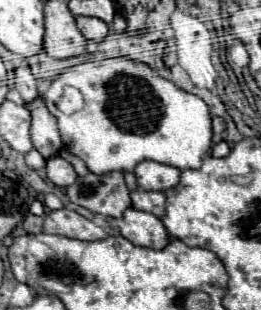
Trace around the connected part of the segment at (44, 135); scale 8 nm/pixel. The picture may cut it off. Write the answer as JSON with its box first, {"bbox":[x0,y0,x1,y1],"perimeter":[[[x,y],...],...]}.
{"bbox":[26,95,62,159],"perimeter":[[[38,95],[30,103],[26,103],[28,111],[32,113],[32,143],[34,149],[40,151],[44,159],[50,159],[60,153],[62,149],[62,139],[58,131],[58,119],[48,111],[46,101]]]}

